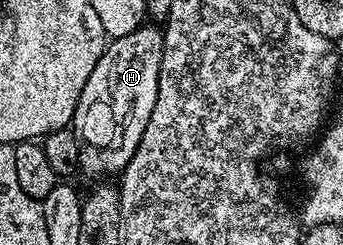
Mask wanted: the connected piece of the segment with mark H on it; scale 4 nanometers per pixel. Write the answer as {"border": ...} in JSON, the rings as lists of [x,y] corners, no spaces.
{"border":[[[147,24],[141,29],[132,29],[129,33],[122,34],[117,41],[109,40],[104,46],[103,55],[98,59],[98,67],[90,71],[90,79],[86,79],[86,87],[82,87],[71,128],[76,130],[76,135],[80,138],[80,168],[85,174],[88,172],[90,176],[96,177],[92,179],[107,178],[104,177],[107,173],[123,173],[142,139],[142,131],[146,131],[146,123],[150,123],[150,111],[154,111],[154,99],[158,99],[158,75],[164,54],[164,35],[155,24]]]}

